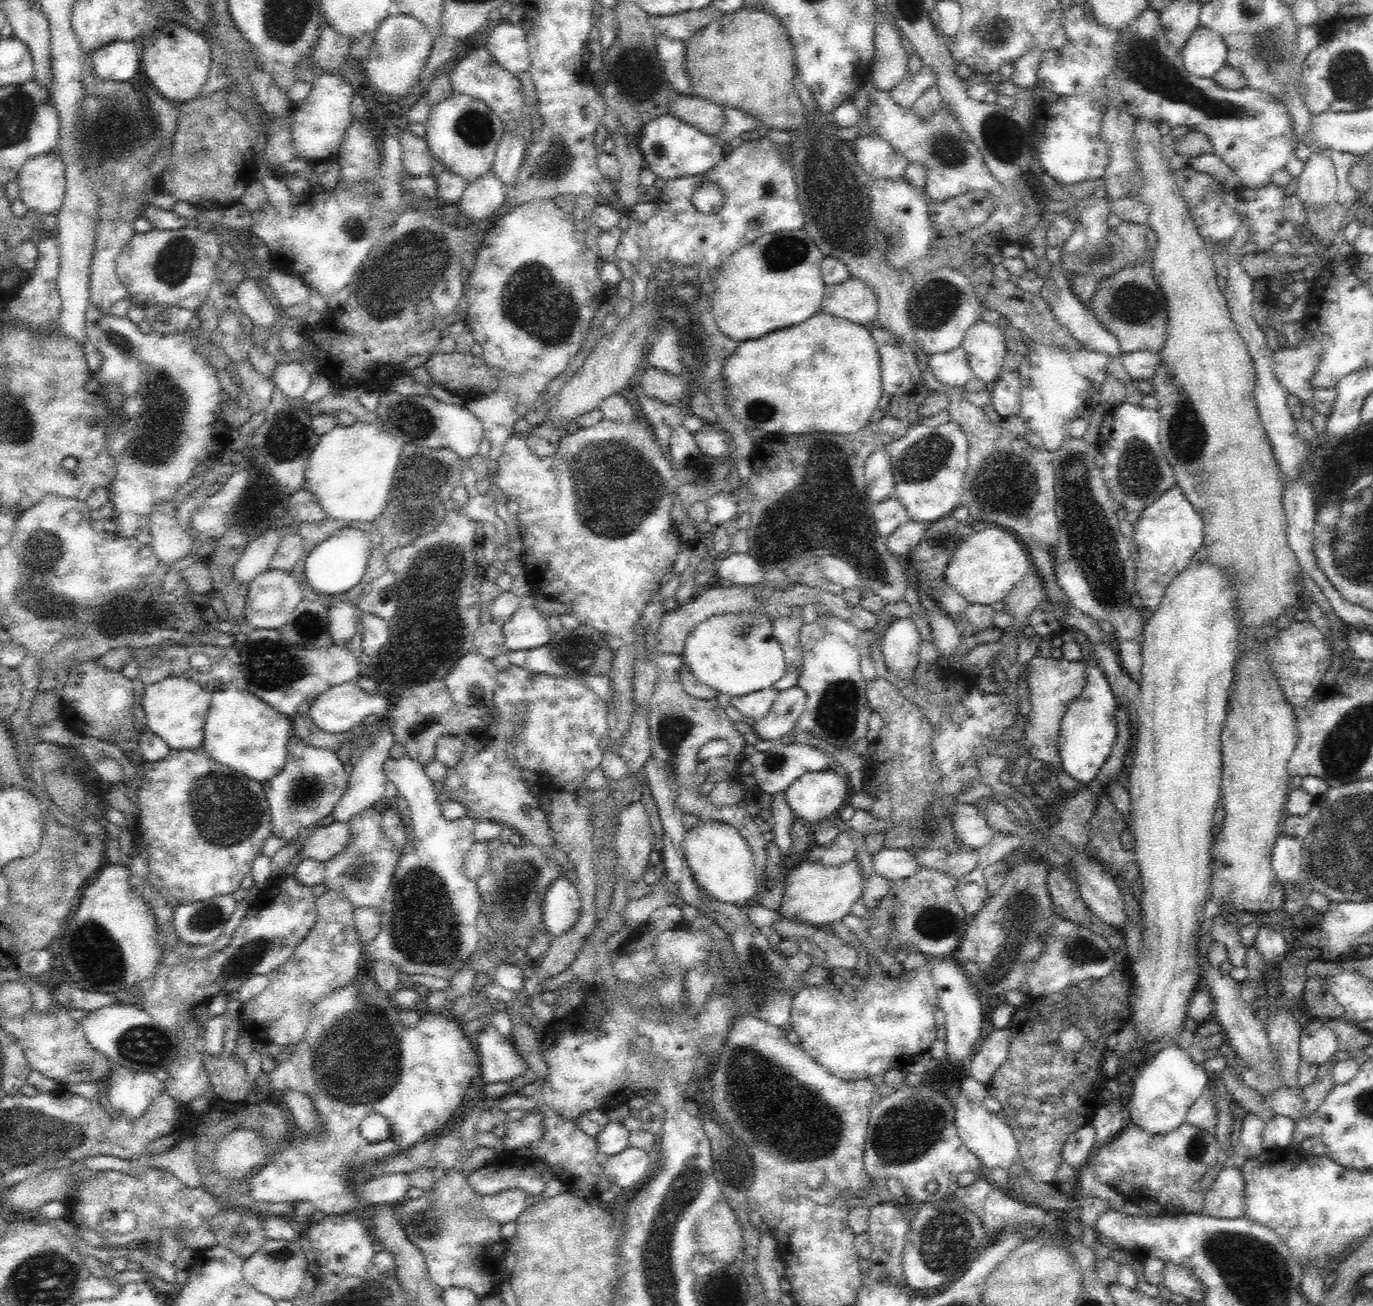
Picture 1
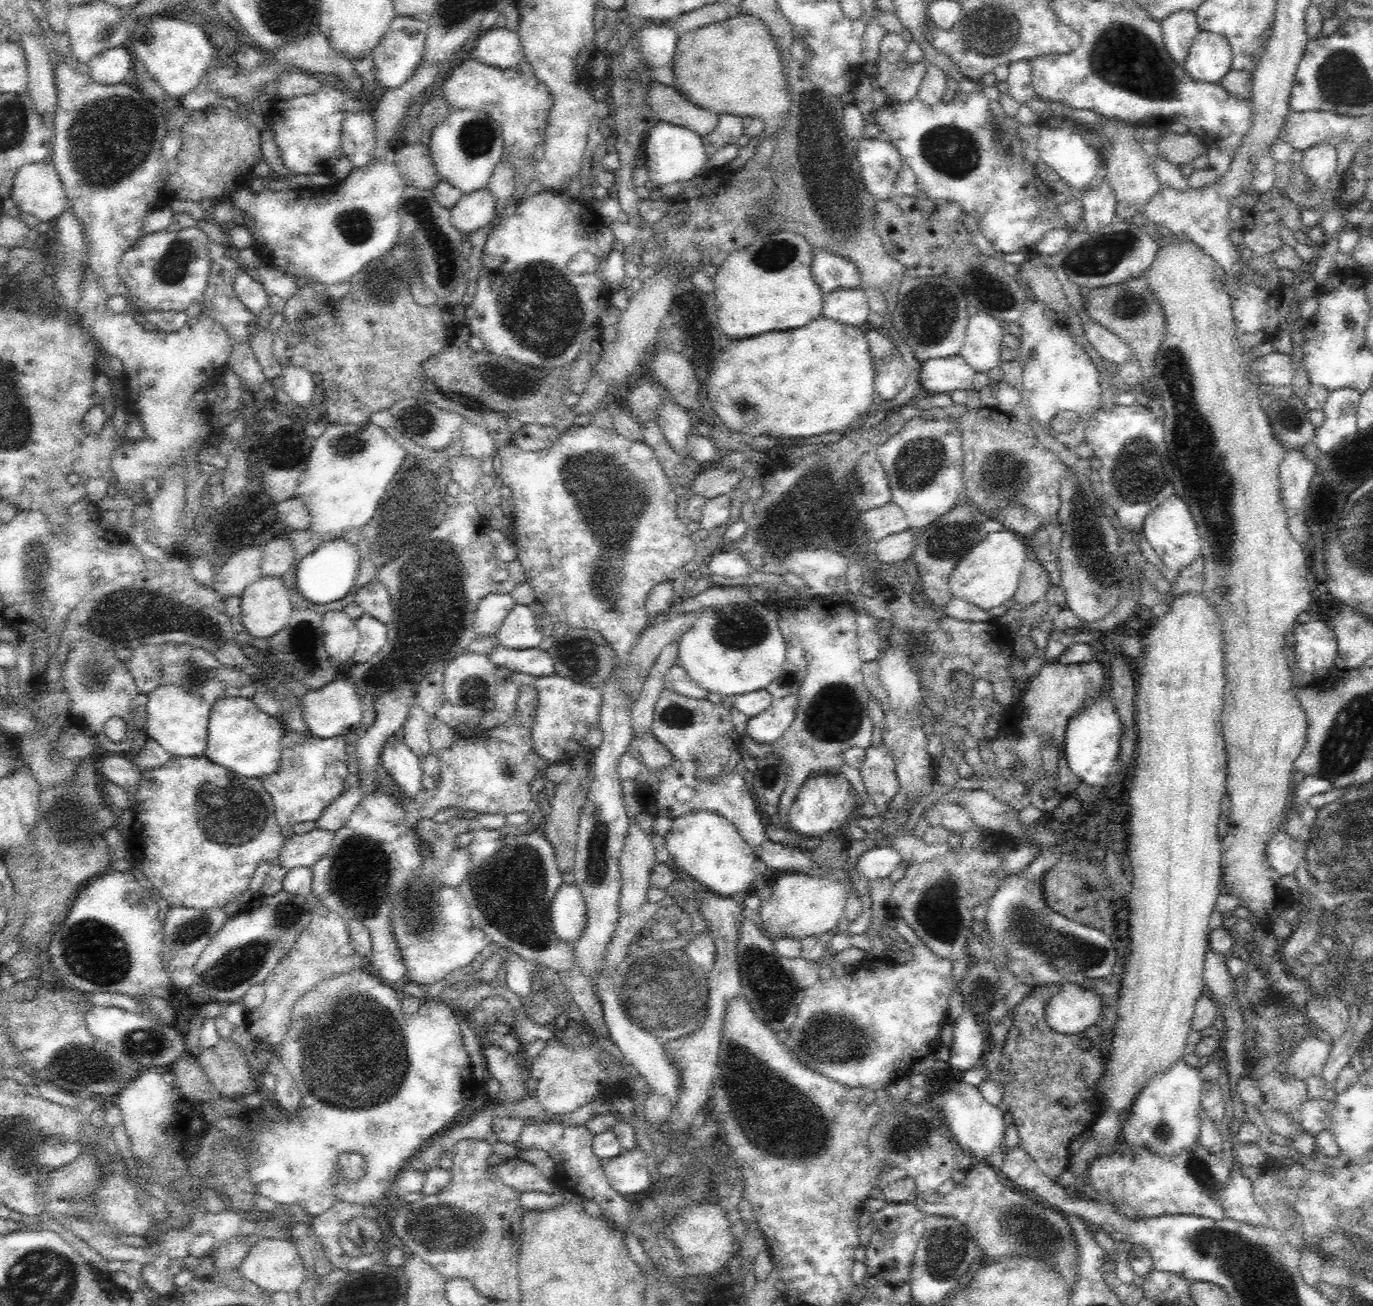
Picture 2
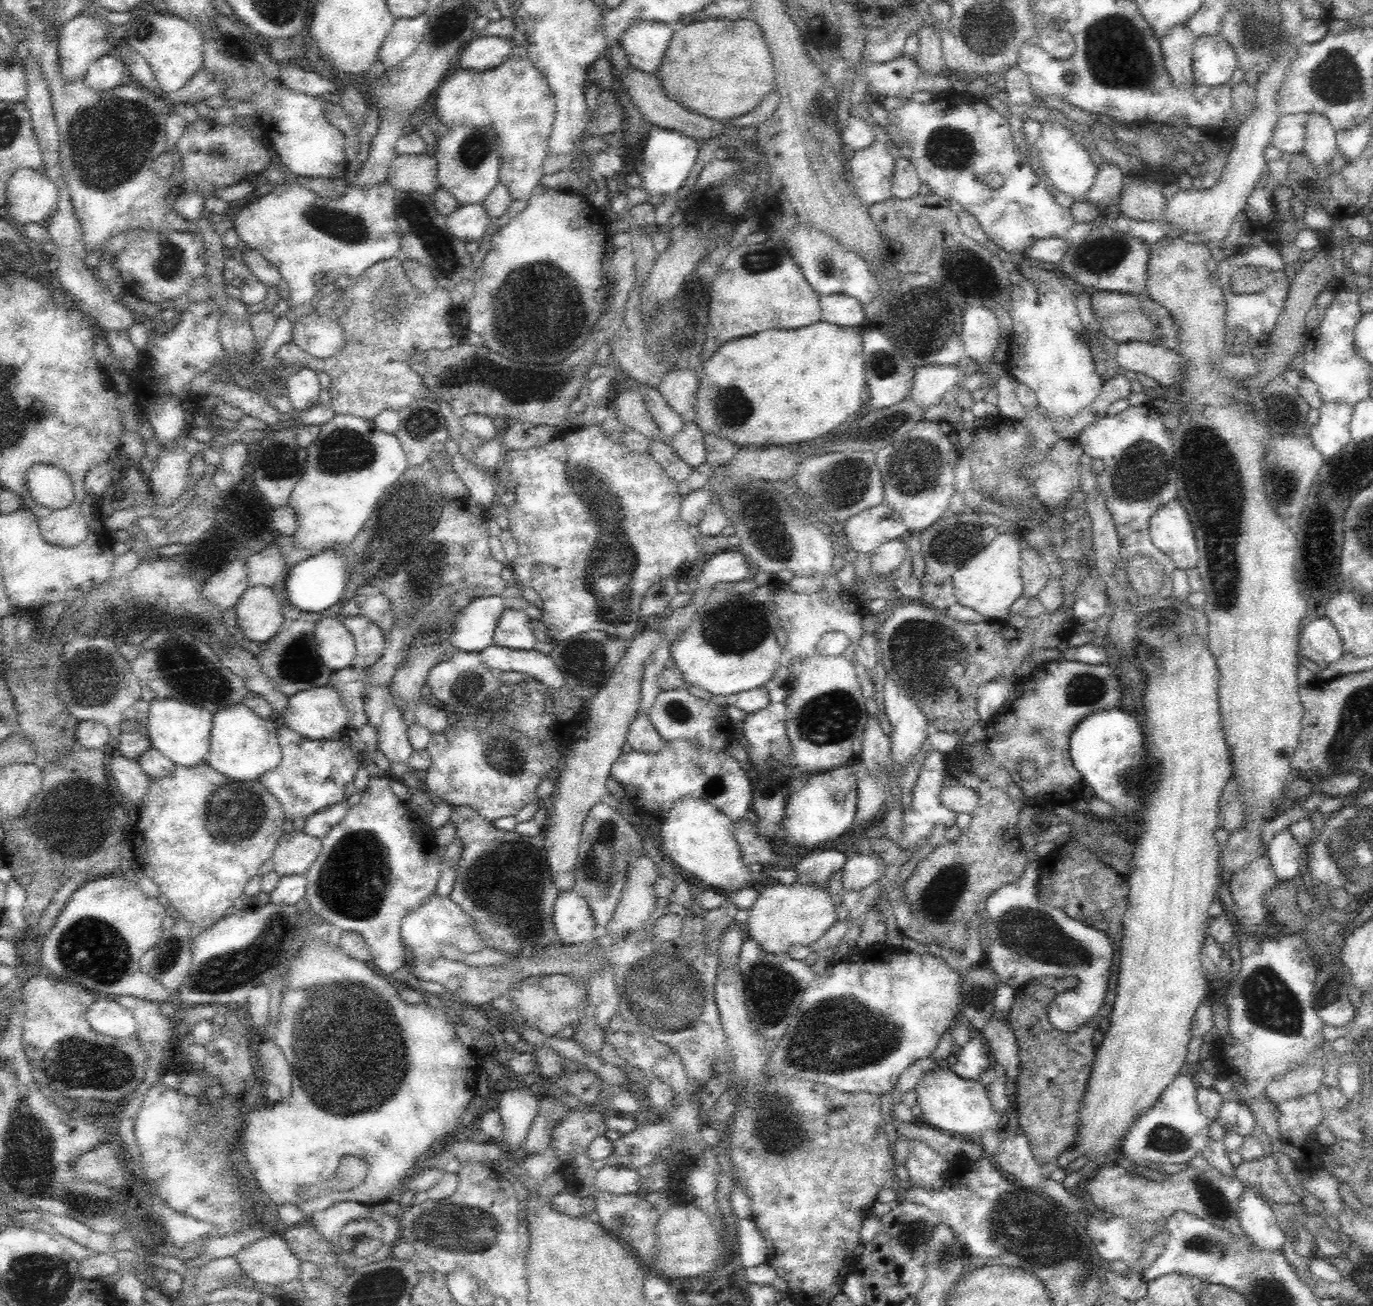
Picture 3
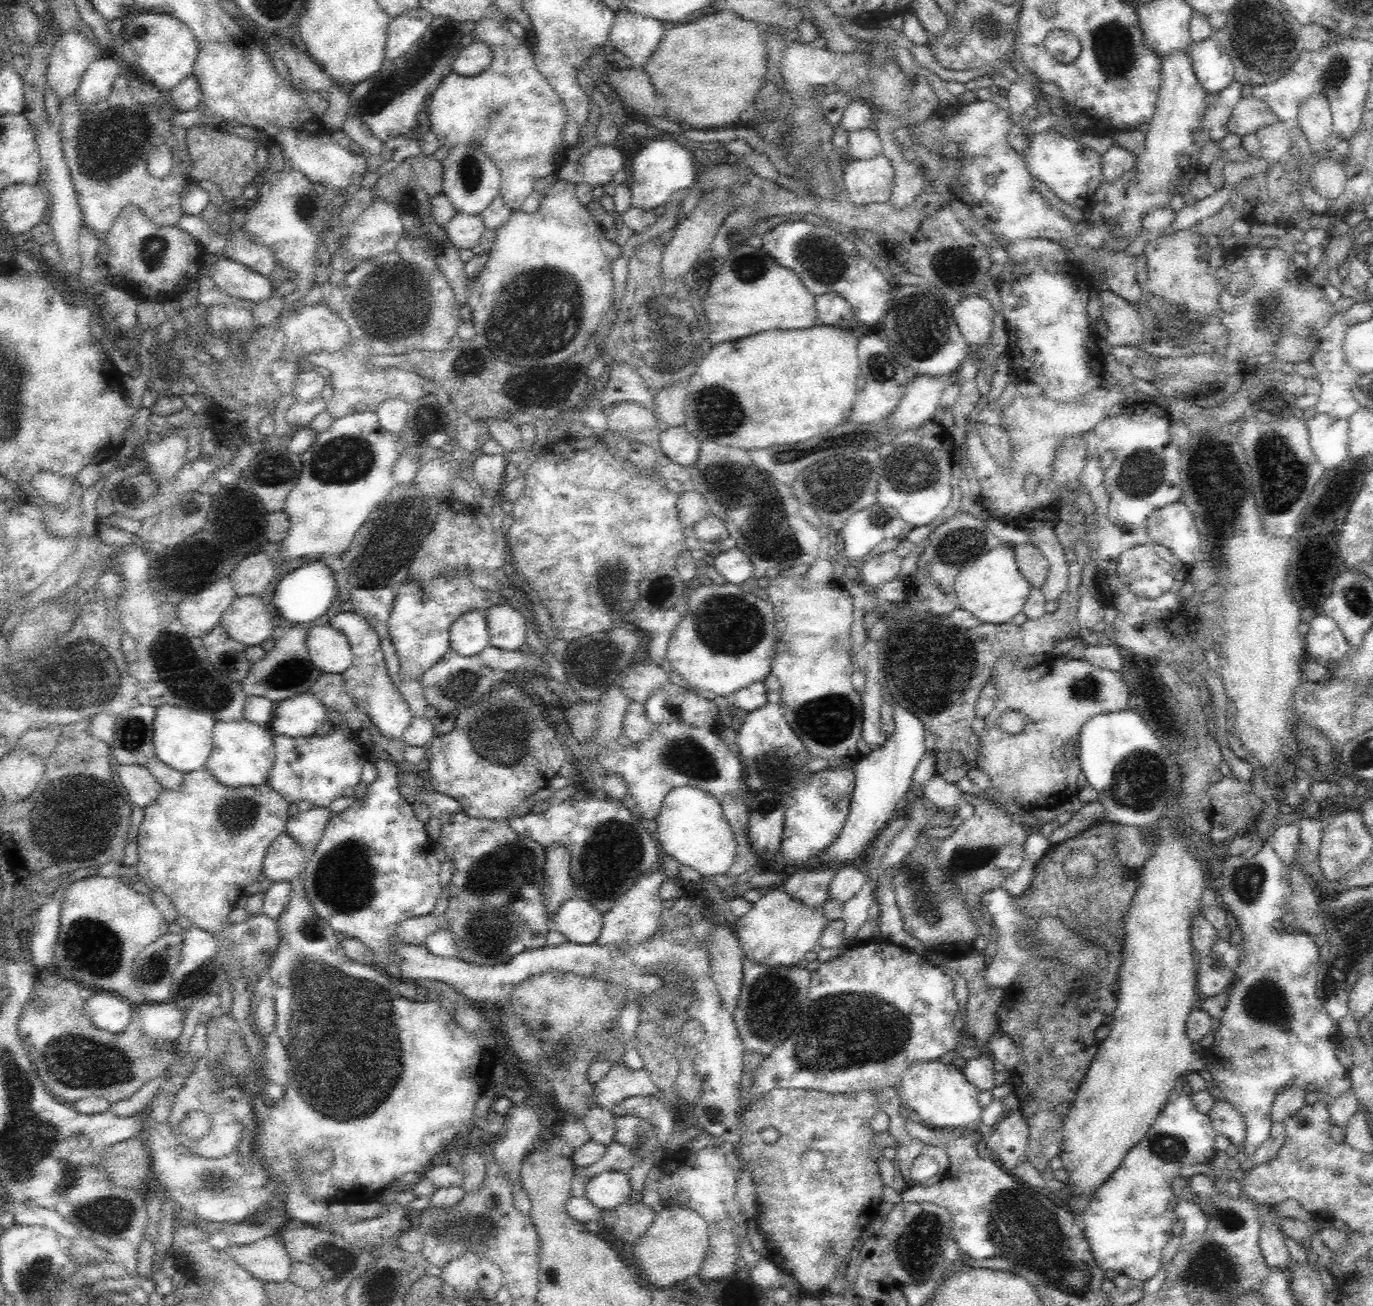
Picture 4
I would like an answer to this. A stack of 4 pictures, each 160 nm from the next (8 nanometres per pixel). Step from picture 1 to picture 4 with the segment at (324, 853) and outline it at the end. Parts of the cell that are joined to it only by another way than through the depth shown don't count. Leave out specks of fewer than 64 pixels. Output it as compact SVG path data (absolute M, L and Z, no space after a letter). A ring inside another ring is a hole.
M282 833L266 850L262 874L273 882L290 883L305 871L308 860L304 847L288 833Z

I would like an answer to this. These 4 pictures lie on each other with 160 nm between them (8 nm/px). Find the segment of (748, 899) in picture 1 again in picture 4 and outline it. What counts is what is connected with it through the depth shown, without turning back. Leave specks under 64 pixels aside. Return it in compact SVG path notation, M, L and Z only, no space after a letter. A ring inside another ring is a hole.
M690 785L673 788L666 794L655 820L662 850L680 864L698 871L703 878L713 879L716 875L724 875L735 860L737 842L732 827L723 815L721 802L709 792Z

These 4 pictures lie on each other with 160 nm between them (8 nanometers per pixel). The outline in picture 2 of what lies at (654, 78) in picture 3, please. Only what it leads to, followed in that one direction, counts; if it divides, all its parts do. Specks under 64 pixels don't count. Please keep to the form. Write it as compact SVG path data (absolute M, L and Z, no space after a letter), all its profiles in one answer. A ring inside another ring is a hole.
M656 80L650 84L646 101L662 122L686 127L701 137L710 134L719 121L719 114L694 106L673 86Z

